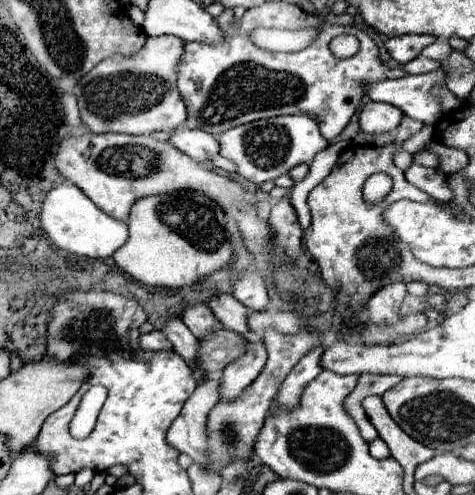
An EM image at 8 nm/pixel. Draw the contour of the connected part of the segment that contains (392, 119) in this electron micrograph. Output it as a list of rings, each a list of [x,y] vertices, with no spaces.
[[[368,102],[360,114],[360,128],[366,134],[394,132],[402,122],[400,108],[382,102]]]

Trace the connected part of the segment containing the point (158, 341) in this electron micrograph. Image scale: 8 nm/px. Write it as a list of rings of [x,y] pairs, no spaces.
[[[154,330],[150,334],[142,334],[142,342],[140,346],[144,350],[172,350],[172,344],[168,344],[168,338],[160,332],[160,330]]]

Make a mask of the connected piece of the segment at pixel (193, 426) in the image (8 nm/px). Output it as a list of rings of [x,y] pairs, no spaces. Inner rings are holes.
[[[208,376],[196,386],[194,394],[186,400],[182,412],[176,416],[166,434],[166,442],[172,448],[188,454],[200,466],[208,466],[206,416],[218,400],[220,380],[216,376]]]

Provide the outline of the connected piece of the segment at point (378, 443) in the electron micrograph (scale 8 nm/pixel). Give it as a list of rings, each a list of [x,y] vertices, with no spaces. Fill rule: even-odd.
[[[374,440],[372,444],[370,444],[370,456],[374,456],[374,458],[378,458],[378,460],[382,460],[382,458],[388,458],[390,456],[390,450],[388,450],[388,446],[386,446],[386,442],[384,440]]]

